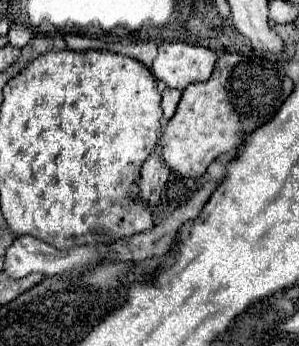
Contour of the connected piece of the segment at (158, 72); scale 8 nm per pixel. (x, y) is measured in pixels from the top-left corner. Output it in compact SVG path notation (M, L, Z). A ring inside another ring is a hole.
M171 42L171 44L161 44L159 46L159 54L153 62L153 74L155 78L159 78L161 82L167 84L167 88L177 88L177 90L185 90L185 86L193 84L193 82L203 82L211 76L213 66L215 66L215 52L209 48L201 48L201 46L191 46L191 44L183 44L183 42Z

